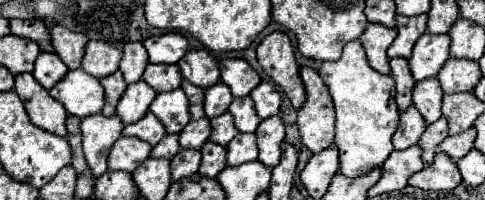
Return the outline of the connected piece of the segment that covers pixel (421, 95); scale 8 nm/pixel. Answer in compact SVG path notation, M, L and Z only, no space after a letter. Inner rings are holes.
M425 78L415 84L413 106L423 114L423 118L429 124L441 116L441 98L443 98L443 90L437 78Z

